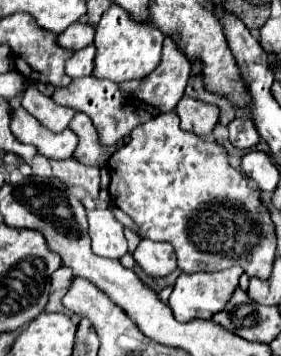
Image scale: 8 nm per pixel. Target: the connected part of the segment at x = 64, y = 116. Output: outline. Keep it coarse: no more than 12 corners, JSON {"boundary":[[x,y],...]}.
{"boundary":[[35,87],[21,105],[51,131],[65,131],[75,111]]}

